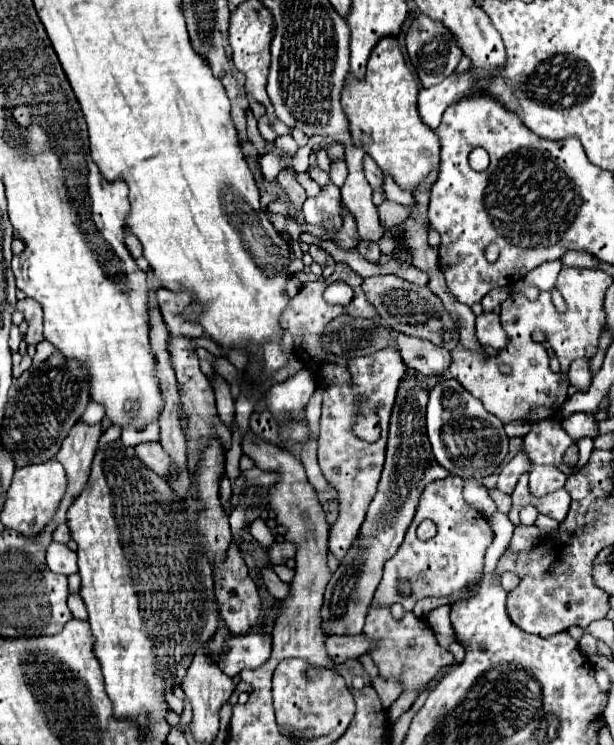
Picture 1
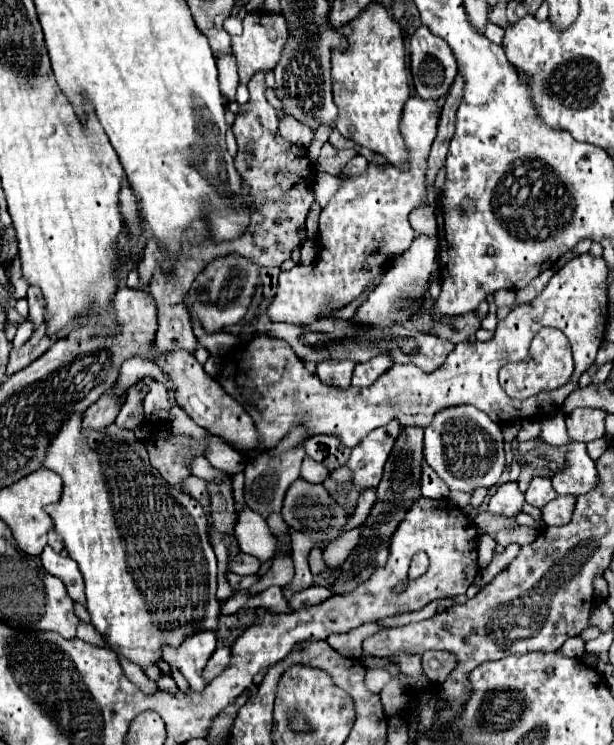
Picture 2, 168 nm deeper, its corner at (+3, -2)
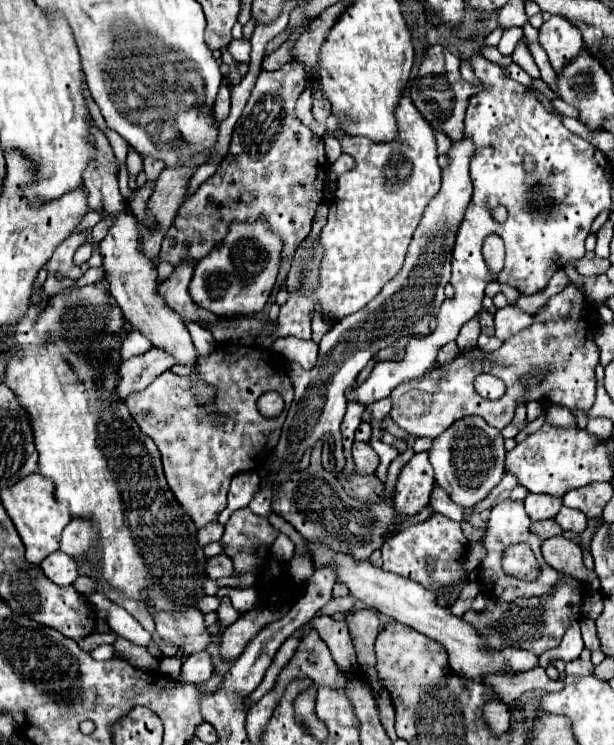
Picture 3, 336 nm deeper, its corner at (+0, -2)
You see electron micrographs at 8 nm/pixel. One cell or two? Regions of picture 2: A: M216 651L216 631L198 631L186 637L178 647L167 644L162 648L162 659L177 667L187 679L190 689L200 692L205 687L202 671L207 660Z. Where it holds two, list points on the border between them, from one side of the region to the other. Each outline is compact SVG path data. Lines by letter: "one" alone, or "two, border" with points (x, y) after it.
A: one

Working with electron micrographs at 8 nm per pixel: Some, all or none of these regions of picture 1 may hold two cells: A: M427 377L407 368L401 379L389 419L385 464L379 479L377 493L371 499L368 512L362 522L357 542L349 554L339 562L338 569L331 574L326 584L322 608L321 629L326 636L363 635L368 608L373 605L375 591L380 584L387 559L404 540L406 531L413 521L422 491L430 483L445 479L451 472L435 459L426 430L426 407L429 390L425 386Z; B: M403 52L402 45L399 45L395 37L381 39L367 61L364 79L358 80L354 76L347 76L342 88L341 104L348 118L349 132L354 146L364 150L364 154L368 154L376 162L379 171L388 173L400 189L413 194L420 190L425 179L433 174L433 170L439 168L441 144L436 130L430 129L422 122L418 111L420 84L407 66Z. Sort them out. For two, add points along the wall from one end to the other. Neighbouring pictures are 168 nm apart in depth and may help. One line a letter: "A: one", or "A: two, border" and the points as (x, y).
A: one
B: one

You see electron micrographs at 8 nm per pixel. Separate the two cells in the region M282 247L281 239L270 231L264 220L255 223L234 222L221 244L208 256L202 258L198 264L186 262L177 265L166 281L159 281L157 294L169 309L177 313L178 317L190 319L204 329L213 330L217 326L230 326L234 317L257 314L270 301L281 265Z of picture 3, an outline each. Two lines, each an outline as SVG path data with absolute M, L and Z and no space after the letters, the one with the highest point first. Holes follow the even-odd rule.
M264 220L234 222L215 250L195 264L188 289L194 304L223 317L251 316L263 310L276 284L283 243Z
M189 262L177 265L166 281L159 281L157 294L178 317L190 319L204 329L213 330L217 326L230 326L234 320L233 316L218 316L203 309L201 305L194 304L188 289L194 268L195 264Z

